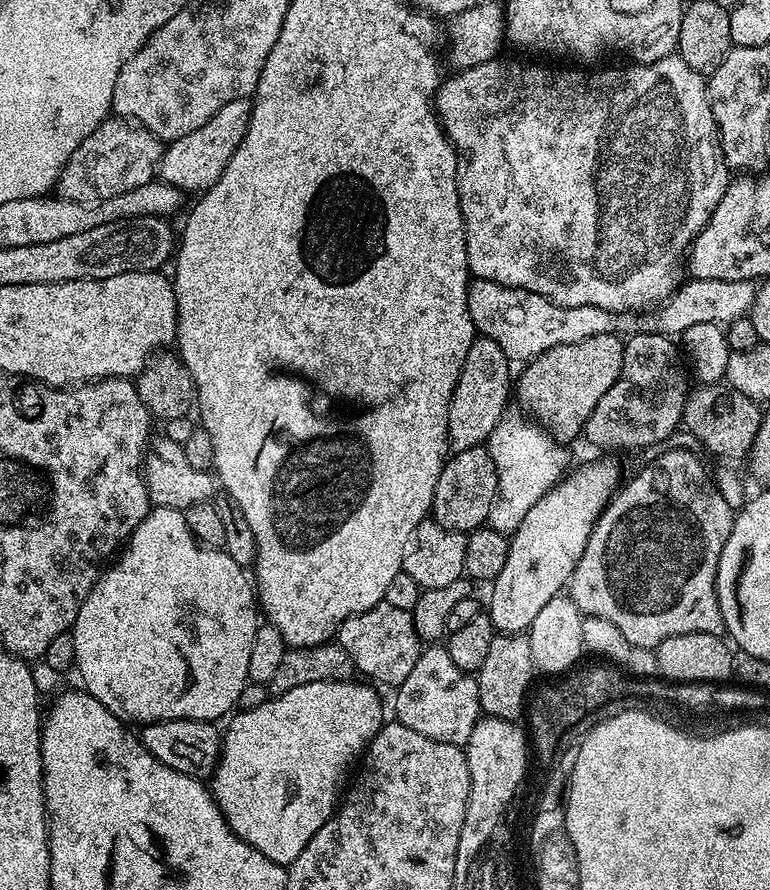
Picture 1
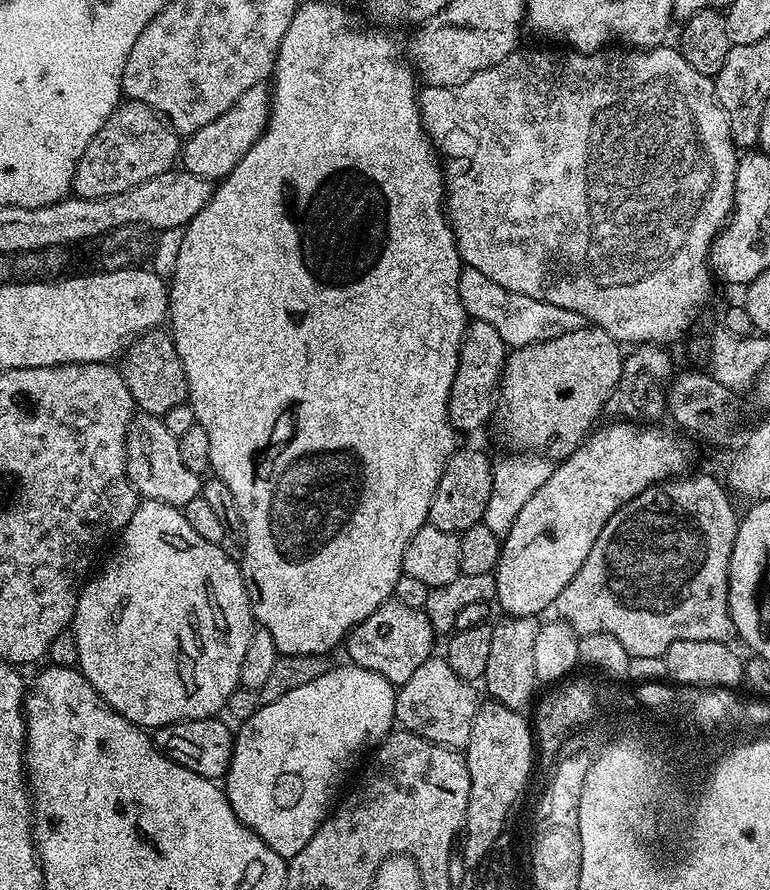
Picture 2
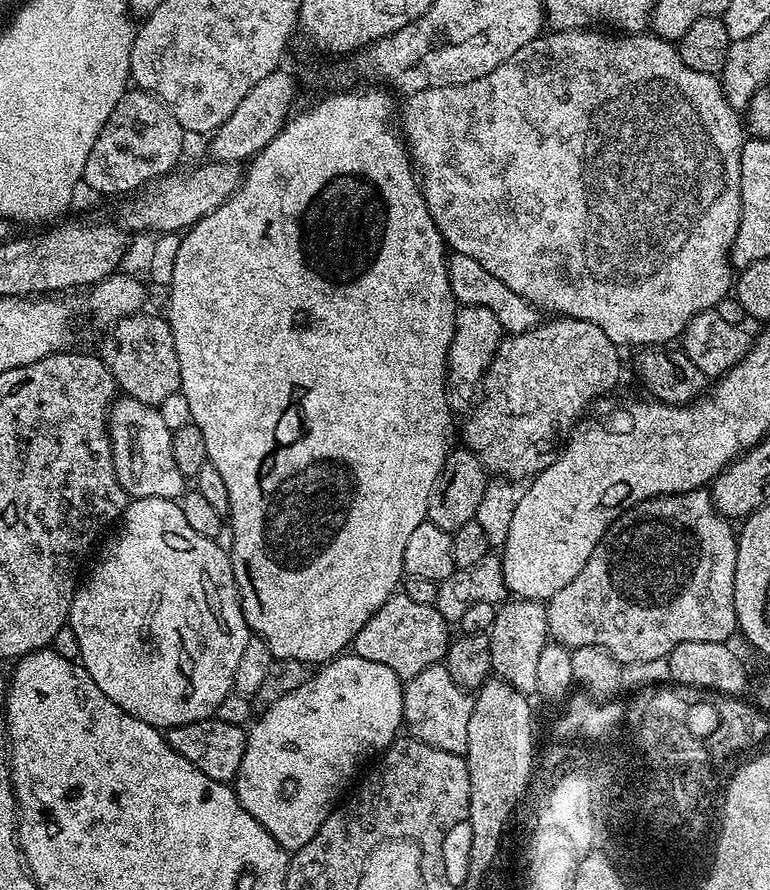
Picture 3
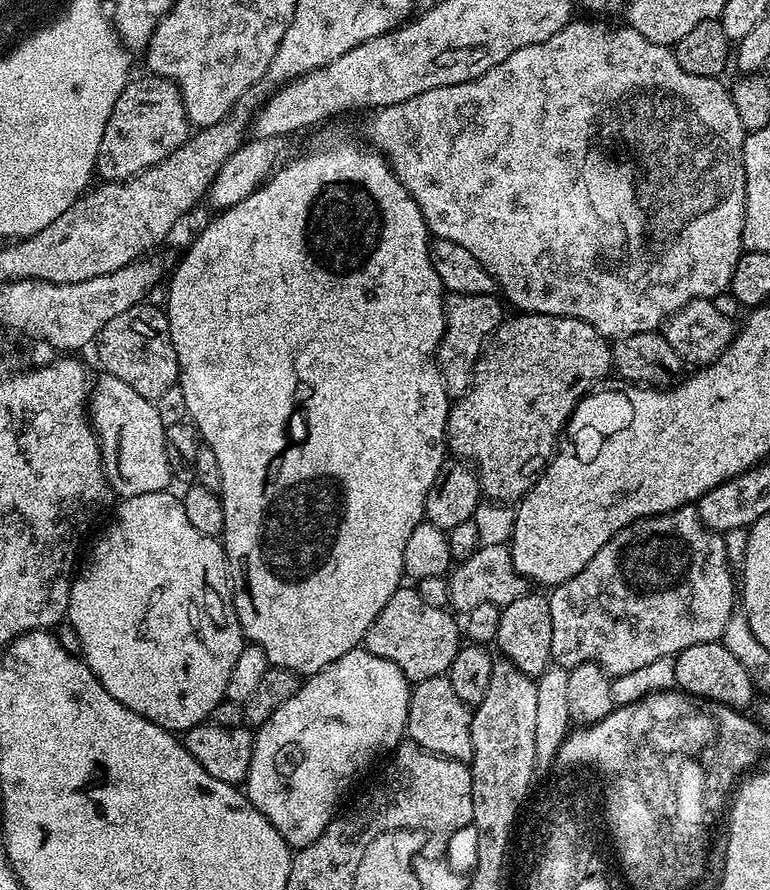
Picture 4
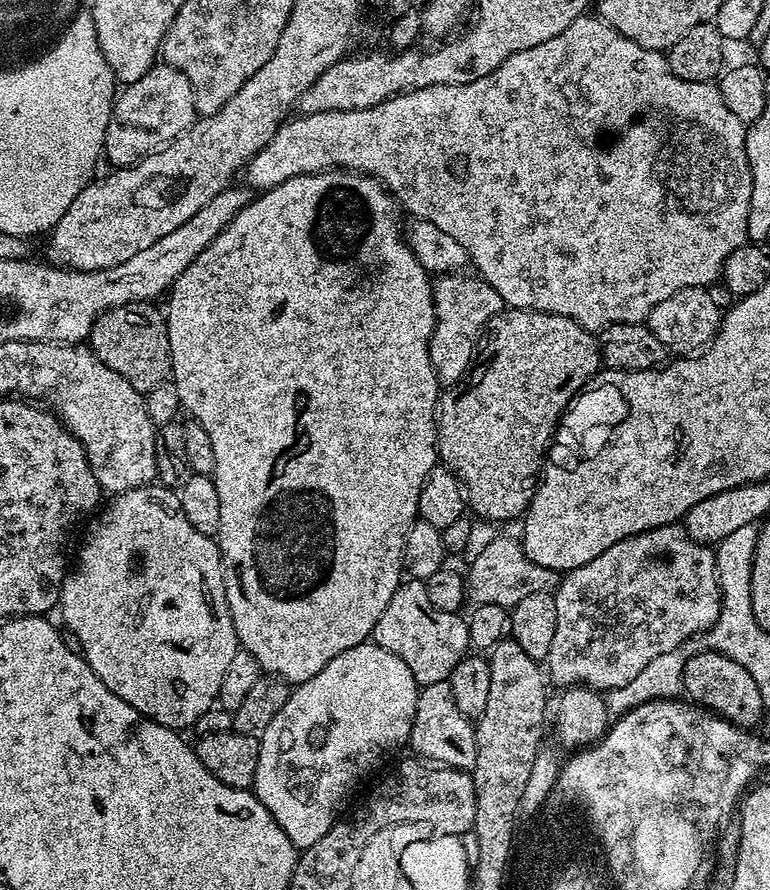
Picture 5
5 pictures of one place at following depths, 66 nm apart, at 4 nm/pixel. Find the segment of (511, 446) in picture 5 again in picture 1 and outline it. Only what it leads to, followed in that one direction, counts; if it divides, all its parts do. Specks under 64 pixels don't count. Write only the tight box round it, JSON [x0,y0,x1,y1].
[518,334,624,442]

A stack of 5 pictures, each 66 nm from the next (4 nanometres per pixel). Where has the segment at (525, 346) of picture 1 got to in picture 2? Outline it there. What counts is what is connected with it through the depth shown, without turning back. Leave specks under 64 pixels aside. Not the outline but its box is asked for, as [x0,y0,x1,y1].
[458,266,586,350]

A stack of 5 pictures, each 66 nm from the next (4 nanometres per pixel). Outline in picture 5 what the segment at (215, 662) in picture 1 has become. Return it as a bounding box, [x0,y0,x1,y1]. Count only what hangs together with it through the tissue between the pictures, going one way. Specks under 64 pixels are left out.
[58,486,238,730]

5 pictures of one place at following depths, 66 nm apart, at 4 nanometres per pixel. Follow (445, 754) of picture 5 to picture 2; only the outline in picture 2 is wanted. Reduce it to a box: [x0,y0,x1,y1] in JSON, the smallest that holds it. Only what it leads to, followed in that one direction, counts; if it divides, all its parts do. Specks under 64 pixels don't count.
[396,658,482,750]

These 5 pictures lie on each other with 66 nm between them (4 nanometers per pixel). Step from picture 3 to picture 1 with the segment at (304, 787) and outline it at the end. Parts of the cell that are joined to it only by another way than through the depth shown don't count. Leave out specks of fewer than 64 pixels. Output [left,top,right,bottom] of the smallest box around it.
[210,678,385,866]

